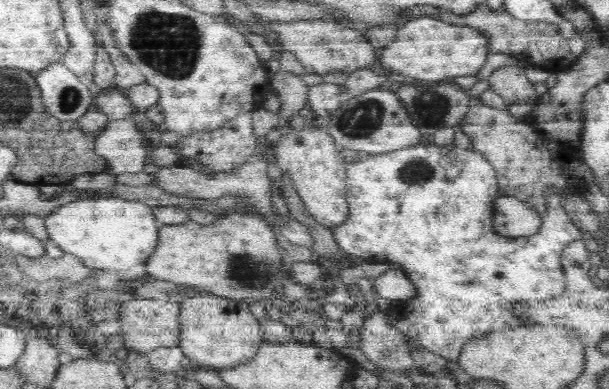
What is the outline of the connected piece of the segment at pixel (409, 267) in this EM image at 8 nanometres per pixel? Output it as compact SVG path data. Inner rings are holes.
M420 143L416 144L416 146L408 146L408 148L400 148L400 150L388 152L388 153L382 153L378 155L361 155L356 162L349 162L345 166L346 171L346 188L347 191L345 192L345 197L347 200L347 203L349 204L349 213L347 216L347 219L342 223L339 224L337 227L332 227L331 231L333 232L334 240L336 241L336 244L344 250L344 252L348 252L354 256L360 257L362 259L371 259L372 261L377 262L388 262L390 264L400 264L400 268L405 272L405 275L414 283L414 288L416 291L416 294L410 298L410 300L400 300L400 301L394 301L391 305L391 308L385 312L386 317L388 317L388 323L396 329L396 331L400 332L405 339L408 339L408 341L414 341L418 343L418 345L428 349L430 352L433 352L434 354L437 354L438 356L441 356L442 358L445 358L447 362L450 361L454 362L454 366L456 366L456 361L459 360L460 352L462 348L473 339L478 339L479 337L482 337L483 335L486 335L487 333L493 332L493 331L502 331L502 328L504 326L512 326L512 328L517 328L520 326L520 324L523 324L523 321L520 322L515 314L515 306L513 305L530 305L531 303L542 303L545 301L548 301L550 299L556 299L556 296L560 296L564 290L566 290L566 275L563 273L563 266L562 266L562 252L564 252L564 248L570 244L570 242L576 242L578 240L582 239L582 233L581 230L576 228L574 226L574 223L570 220L570 217L566 214L563 200L561 199L561 196L559 194L550 194L551 186L550 188L546 188L546 201L548 201L548 213L545 216L544 220L542 221L541 229L538 233L534 234L534 236L529 236L526 238L504 238L504 236L498 236L496 234L496 231L494 231L494 228L492 228L492 218L494 218L494 202L498 196L500 196L498 183L497 183L497 176L496 171L494 170L493 164L482 154L480 154L476 150L469 150L469 149L462 149L459 147L456 147L456 145L449 144L448 146L437 146L435 144L429 143Z

